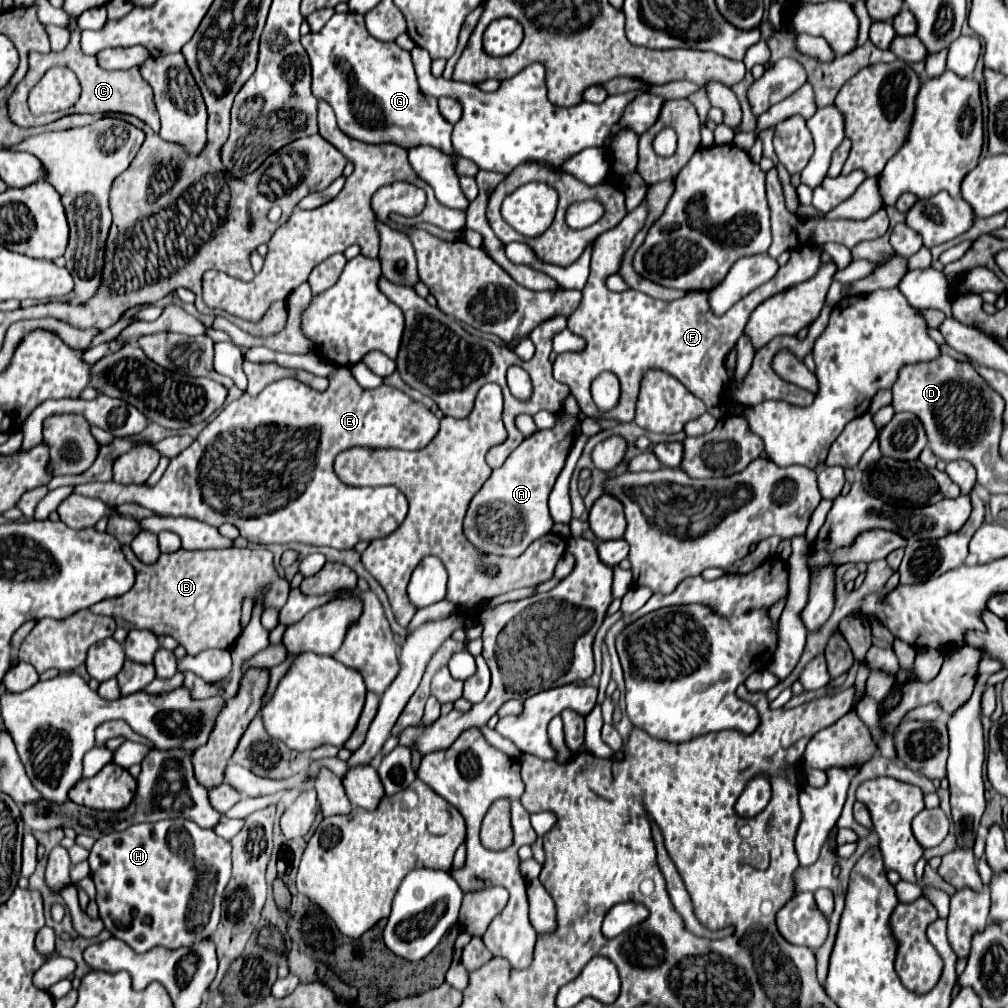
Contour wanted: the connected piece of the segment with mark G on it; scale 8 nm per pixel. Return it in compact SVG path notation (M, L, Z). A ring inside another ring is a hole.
M334 13L332 19L322 27L318 33L308 33L302 37L302 45L310 57L310 67L312 67L312 93L318 99L324 99L336 119L338 127L352 139L358 139L362 143L396 143L398 147L418 147L418 145L430 145L436 147L438 151L444 151L446 155L452 157L452 165L456 167L458 155L452 151L450 135L452 135L452 125L440 115L436 99L430 95L424 95L418 87L414 65L410 59L410 53L400 49L394 41L378 41L374 39L366 27L364 27L364 17L358 13Z

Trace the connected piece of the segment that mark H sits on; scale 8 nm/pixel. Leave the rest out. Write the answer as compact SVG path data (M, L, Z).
M164 819L158 823L138 823L128 827L126 831L116 831L112 835L104 835L100 839L96 839L96 843L90 849L90 875L96 883L96 903L100 907L100 919L104 921L104 927L112 933L112 937L122 939L124 943L128 943L136 953L144 953L150 951L152 947L168 947L168 949L176 949L176 947L192 947L192 943L198 943L200 939L210 939L212 933L218 927L220 921L220 913L222 913L222 895L224 895L224 887L228 885L230 879L230 869L232 869L232 845L230 841L218 837L214 831L210 829L202 829L192 821L186 819Z

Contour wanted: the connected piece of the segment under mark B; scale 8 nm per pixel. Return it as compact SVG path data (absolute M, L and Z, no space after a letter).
M124 547L124 555L136 569L134 587L122 597L92 605L90 611L112 617L126 631L148 629L158 635L170 635L188 655L198 655L204 649L230 649L234 645L240 635L240 605L246 595L254 599L256 591L268 585L266 605L282 609L290 591L288 581L278 577L272 553L266 549L180 549L160 555L150 567L138 561L130 547Z

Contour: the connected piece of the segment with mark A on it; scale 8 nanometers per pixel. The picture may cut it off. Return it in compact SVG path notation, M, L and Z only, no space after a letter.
M560 411L554 417L556 425L526 437L520 445L526 445L528 451L512 451L504 465L492 471L488 481L470 501L464 517L464 535L480 553L518 557L532 541L552 531L554 521L548 513L548 495L564 469L578 423L578 417L566 411Z

